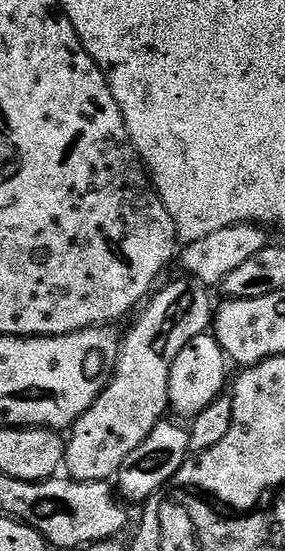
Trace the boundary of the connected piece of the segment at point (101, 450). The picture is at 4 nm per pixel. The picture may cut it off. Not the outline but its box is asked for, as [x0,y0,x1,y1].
[63,277,215,483]

